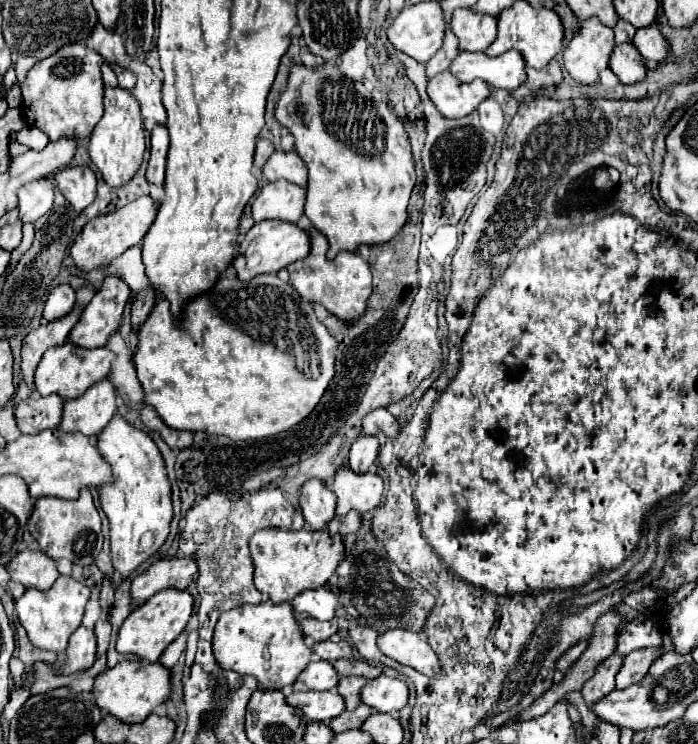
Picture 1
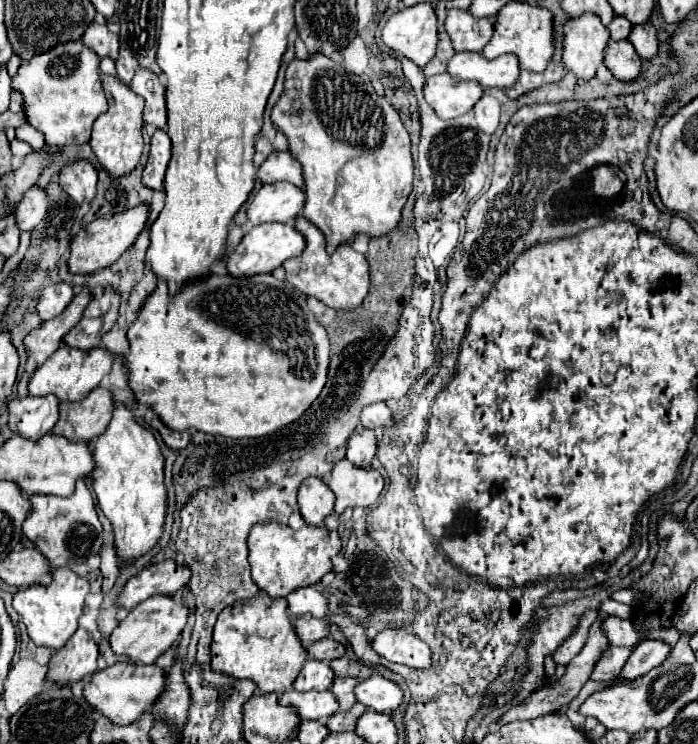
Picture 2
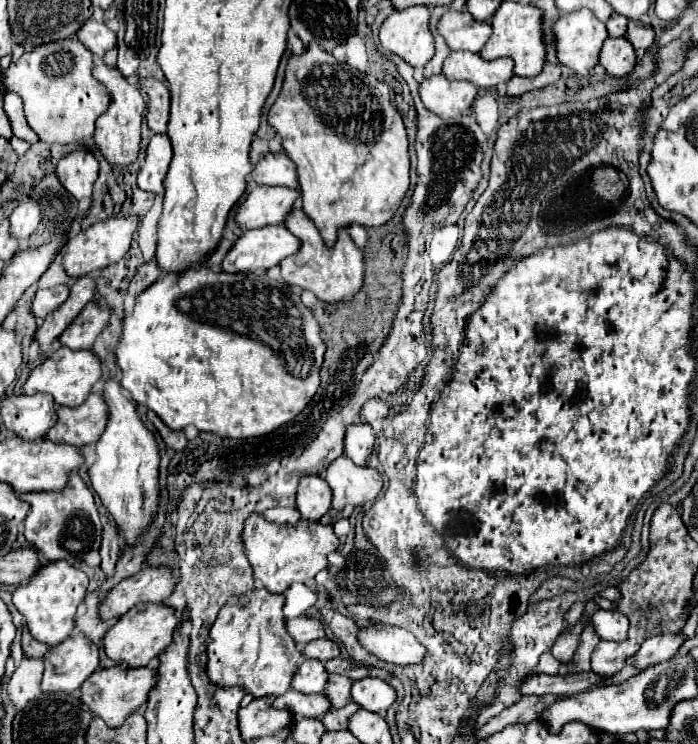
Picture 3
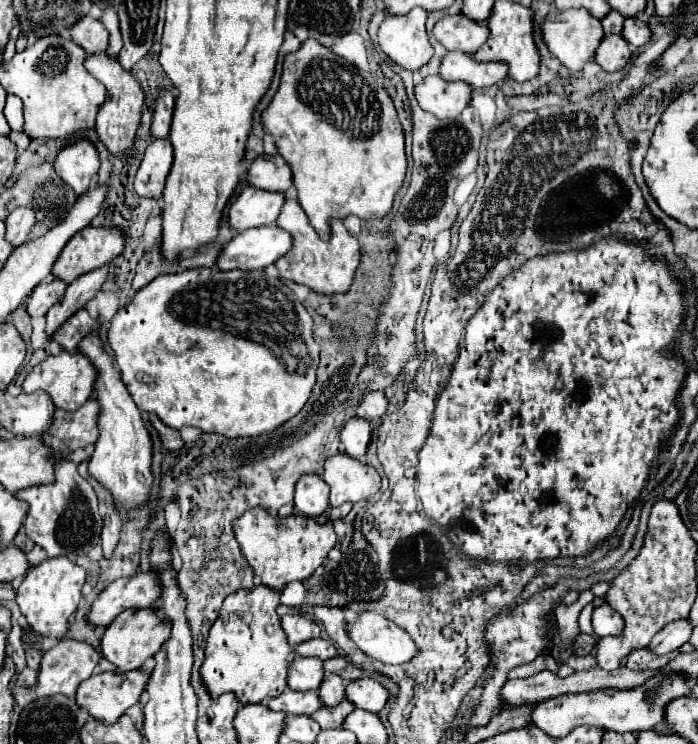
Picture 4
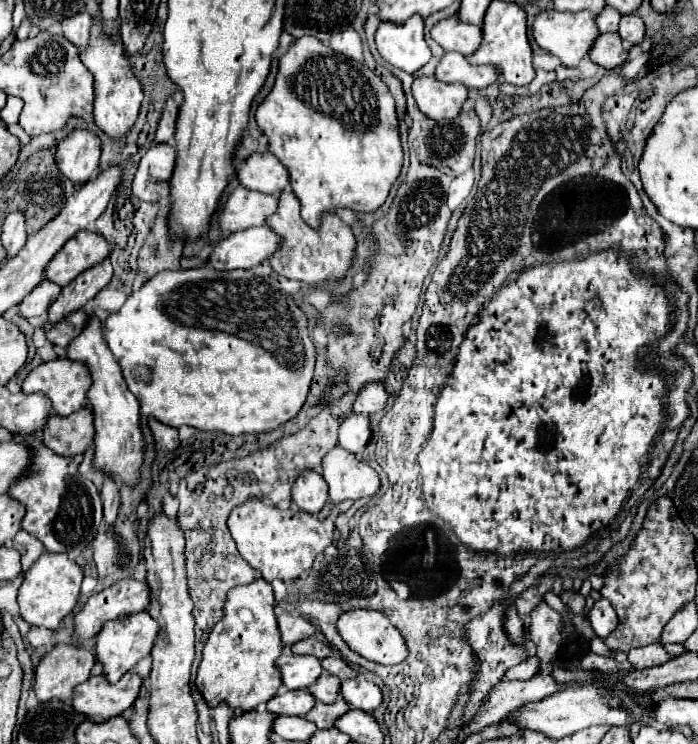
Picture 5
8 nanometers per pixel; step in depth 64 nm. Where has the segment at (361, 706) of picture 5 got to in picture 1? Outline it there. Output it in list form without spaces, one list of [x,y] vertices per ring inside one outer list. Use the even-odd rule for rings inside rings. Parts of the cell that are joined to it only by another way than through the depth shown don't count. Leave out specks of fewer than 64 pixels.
[[[382,674],[366,682],[366,686],[360,690],[360,698],[364,704],[378,712],[396,714],[408,702],[408,686],[402,680]]]

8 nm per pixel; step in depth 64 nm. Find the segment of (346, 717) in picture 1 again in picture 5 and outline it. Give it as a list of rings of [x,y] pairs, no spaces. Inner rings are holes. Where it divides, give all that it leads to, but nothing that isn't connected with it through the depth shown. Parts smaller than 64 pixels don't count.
[[[336,698],[336,702],[332,702],[332,704],[316,702],[316,706],[304,718],[314,722],[318,728],[332,728],[334,720],[340,718],[342,714],[346,714],[348,710],[350,710],[350,706],[342,698]]]

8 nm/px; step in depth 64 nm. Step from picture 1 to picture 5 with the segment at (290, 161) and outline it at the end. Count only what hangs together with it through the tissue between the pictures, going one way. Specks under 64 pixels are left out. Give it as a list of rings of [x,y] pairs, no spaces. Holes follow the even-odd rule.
[[[254,152],[236,166],[236,178],[248,190],[278,196],[288,186],[288,170],[270,152]]]

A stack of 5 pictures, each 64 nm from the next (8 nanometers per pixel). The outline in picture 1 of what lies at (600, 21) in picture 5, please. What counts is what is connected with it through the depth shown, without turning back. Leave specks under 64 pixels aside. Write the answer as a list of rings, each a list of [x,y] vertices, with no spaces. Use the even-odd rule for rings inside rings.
[[[618,20],[612,30],[614,30],[614,42],[616,44],[632,42],[632,36],[636,34],[636,28],[630,22],[626,22],[626,20]]]

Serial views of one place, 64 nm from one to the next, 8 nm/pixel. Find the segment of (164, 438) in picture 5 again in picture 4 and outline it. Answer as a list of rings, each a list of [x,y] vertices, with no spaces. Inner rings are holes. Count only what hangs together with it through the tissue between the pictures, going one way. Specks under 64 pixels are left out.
[[[150,414],[150,424],[156,428],[164,450],[180,450],[184,446],[182,438],[180,438],[180,432],[164,426],[164,422],[160,422],[160,418],[156,418],[156,414]]]

